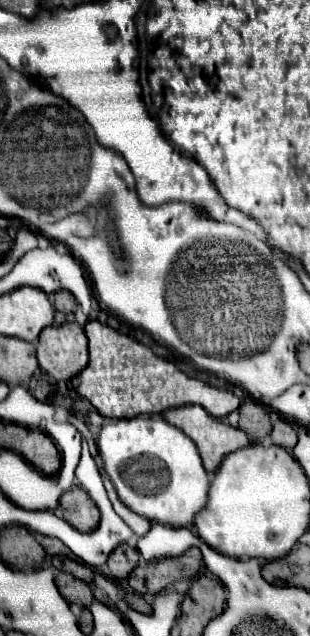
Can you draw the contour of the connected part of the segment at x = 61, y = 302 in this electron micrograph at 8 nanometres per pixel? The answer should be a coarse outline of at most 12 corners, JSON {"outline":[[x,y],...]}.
{"outline":[[70,292],[54,294],[56,310],[70,314],[78,302]]}

